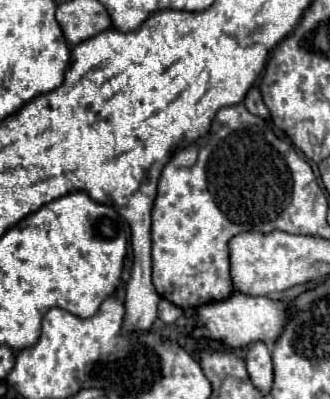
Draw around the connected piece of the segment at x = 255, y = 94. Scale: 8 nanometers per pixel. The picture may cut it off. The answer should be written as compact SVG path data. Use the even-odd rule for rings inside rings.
M253 87L249 93L247 93L247 97L245 97L245 107L253 113L253 115L259 115L259 117L263 117L263 119L267 119L269 121L269 111L267 111L267 107L265 107L265 103L263 103L263 97L261 97L261 91L257 89L257 87Z

